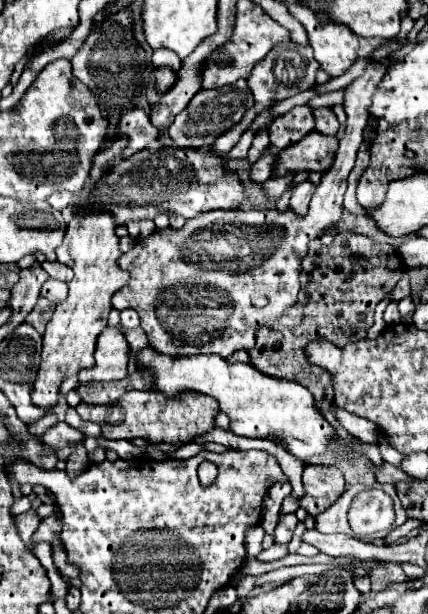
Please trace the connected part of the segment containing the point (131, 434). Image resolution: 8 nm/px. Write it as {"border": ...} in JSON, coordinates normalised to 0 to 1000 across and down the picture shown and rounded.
{"border":[[[308,635],[280,648],[276,658],[257,661],[178,661],[178,671],[192,684],[210,684],[234,691],[243,713],[252,717],[313,717],[332,713],[350,723],[407,723],[411,730],[453,720],[463,710],[486,707],[500,697],[500,681],[509,674],[509,661],[495,648],[477,642],[416,645],[407,651],[388,651],[379,642],[360,635]]]}

